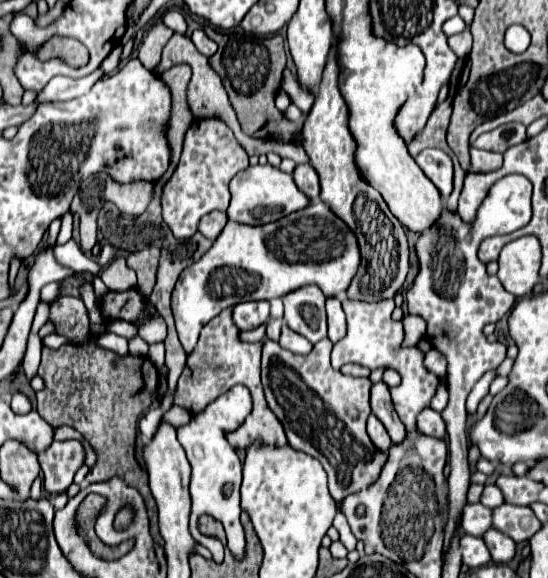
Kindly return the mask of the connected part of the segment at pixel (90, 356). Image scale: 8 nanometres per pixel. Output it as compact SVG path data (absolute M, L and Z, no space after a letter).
M43 346L39 376L45 380L45 390L37 394L37 412L51 426L73 426L91 442L99 460L87 474L85 482L103 482L111 476L123 476L133 488L137 488L147 500L151 534L155 542L163 546L163 538L157 526L157 504L149 490L147 470L135 460L137 424L143 412L157 400L159 372L149 358L119 356L109 350L79 350L77 346L65 346L65 350L51 350Z

